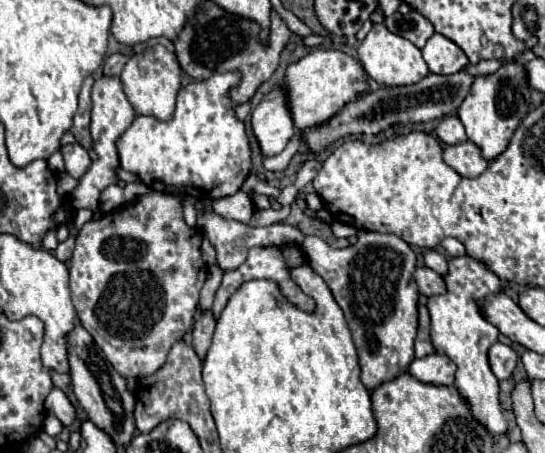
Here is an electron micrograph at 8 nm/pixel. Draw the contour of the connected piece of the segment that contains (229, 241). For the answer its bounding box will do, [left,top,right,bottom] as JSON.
[197,203,305,271]

